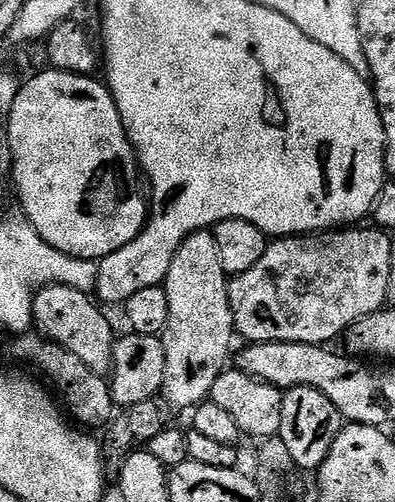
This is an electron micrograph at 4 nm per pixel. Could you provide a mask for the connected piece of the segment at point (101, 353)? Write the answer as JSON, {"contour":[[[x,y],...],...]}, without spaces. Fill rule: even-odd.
{"contour":[[[49,284],[35,293],[33,324],[46,339],[77,354],[77,358],[81,358],[89,370],[106,377],[111,371],[111,352],[115,349],[117,336],[116,333],[111,333],[111,324],[102,312],[104,309],[91,299],[88,293],[81,290],[73,290],[64,284]]]}

